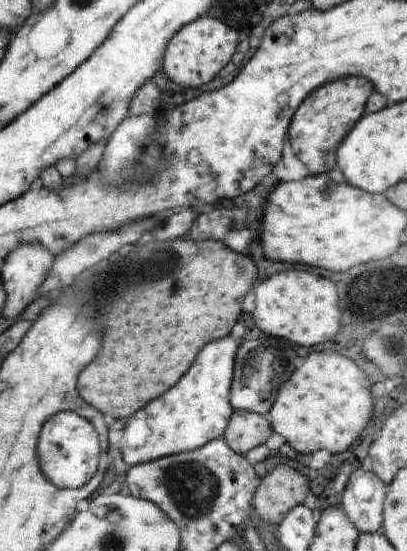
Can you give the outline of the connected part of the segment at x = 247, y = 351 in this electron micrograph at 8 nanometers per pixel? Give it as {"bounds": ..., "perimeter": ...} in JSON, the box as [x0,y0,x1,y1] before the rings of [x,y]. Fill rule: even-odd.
{"bounds":[230,335,304,417],"perimeter":[[[262,335],[256,340],[242,339],[239,348],[237,348],[237,354],[235,354],[234,375],[230,390],[230,403],[235,411],[255,412],[267,417],[268,412],[275,402],[274,398],[276,397],[279,386],[288,378],[291,378],[291,374],[303,364],[304,358],[299,358],[293,347],[294,344],[287,339],[266,335]]]}

